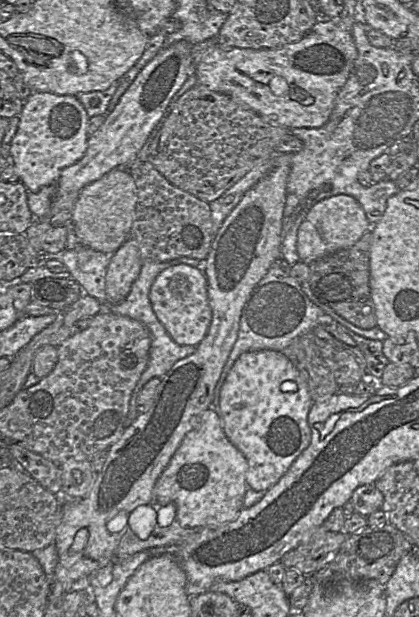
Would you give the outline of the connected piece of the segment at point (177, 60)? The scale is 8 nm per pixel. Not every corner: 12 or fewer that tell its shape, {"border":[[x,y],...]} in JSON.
{"border":[[192,46],[161,49],[140,71],[57,197],[138,157],[195,73]]}

